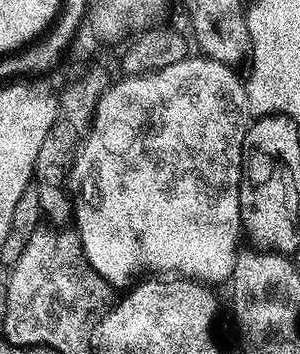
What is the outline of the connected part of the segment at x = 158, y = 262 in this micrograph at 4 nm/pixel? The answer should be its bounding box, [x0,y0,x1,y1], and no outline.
[69,53,252,289]

